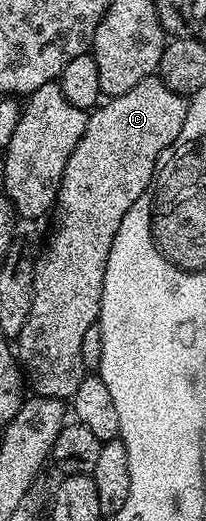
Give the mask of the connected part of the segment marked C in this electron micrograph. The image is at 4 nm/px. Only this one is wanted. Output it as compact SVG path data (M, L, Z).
M155 75L153 77L140 79L140 83L136 83L136 87L132 87L132 91L124 91L124 95L103 100L101 104L87 116L84 135L80 139L80 143L76 143L76 147L64 167L64 175L62 176L60 187L58 188L58 199L56 202L58 222L54 225L54 234L51 235L50 242L47 243L46 250L42 253L42 258L38 257L34 266L34 290L32 291L31 310L28 313L28 319L27 322L24 323L23 330L20 331L16 338L16 356L18 364L24 374L25 380L28 382L29 388L31 385L31 387L34 388L31 390L33 390L37 396L56 397L59 399L73 398L76 387L80 387L82 378L87 376L87 367L85 363L82 362L84 334L88 331L88 327L98 324L98 315L102 312L104 271L108 263L108 255L112 251L112 239L116 235L116 231L120 231L120 223L124 219L124 215L128 215L132 203L136 203L136 199L140 199L140 195L144 195L148 183L154 177L154 168L160 159L160 155L174 142L176 135L180 135L180 127L184 127L184 119L188 115L189 106L190 102L183 94L172 91L163 83L161 77Z

